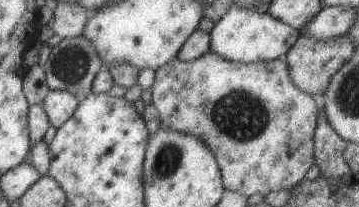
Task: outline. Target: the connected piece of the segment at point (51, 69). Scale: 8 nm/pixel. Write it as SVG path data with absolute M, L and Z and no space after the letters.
M83 35L62 39L55 47L51 48L49 59L44 64L49 89L51 91L68 91L80 100L87 99L87 96L93 92L93 81L101 68L103 68L103 61L99 59L95 47Z

